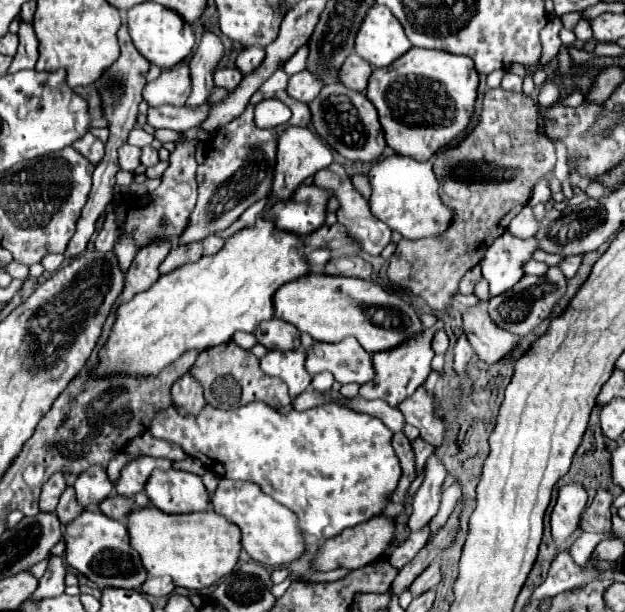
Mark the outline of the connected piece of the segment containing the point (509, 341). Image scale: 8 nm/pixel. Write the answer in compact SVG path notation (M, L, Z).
M479 306L463 312L463 330L477 356L487 364L497 364L519 348L519 338L493 324L487 310Z

